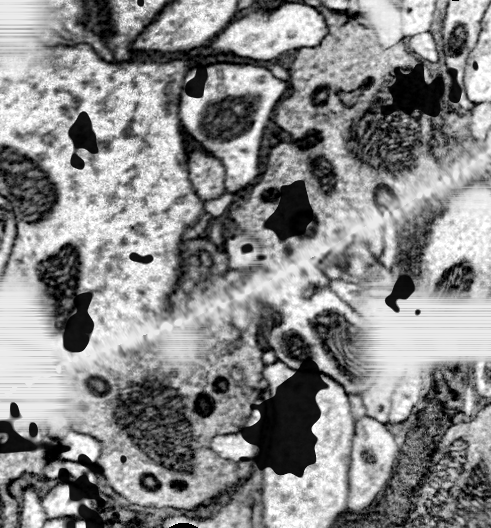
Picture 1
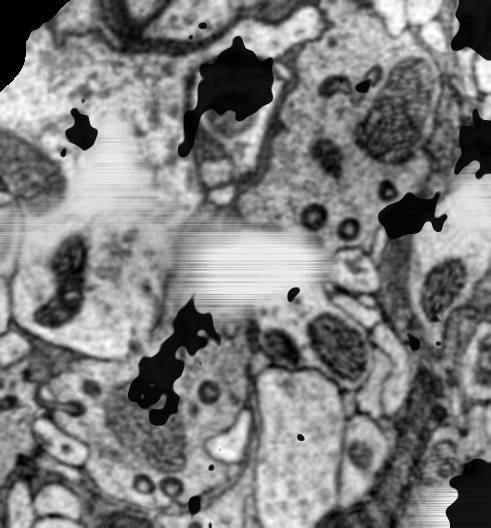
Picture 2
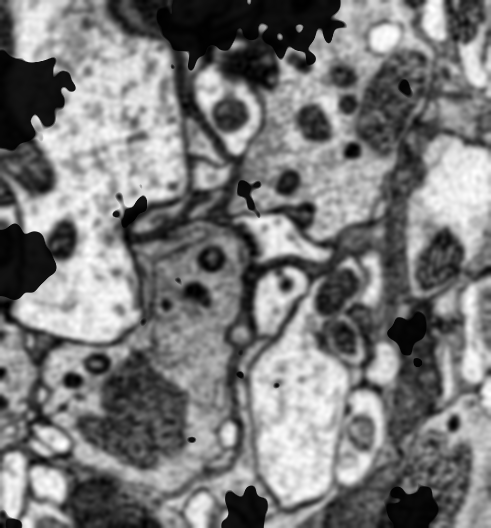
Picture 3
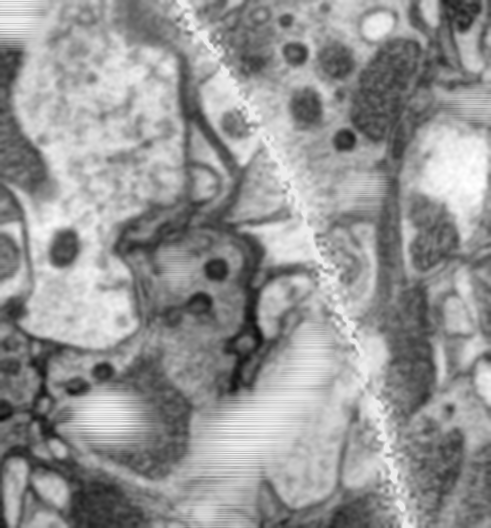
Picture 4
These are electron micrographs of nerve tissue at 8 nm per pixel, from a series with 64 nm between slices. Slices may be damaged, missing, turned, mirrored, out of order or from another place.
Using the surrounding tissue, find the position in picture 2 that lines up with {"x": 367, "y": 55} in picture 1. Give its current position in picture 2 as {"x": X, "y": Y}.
{"x": 376, "y": 50}

